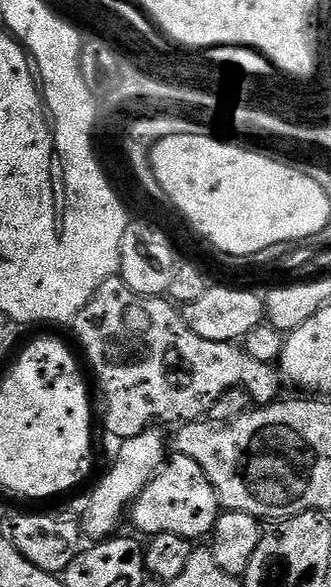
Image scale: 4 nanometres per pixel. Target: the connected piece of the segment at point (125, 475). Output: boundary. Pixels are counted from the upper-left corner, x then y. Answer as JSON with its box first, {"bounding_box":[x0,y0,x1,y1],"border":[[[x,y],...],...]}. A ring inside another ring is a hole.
{"bounding_box":[82,428,166,540],"border":[[[149,428],[143,434],[133,438],[123,439],[119,443],[120,451],[116,454],[116,463],[108,470],[108,475],[96,486],[96,491],[88,498],[88,507],[82,517],[82,530],[92,540],[103,540],[113,537],[116,525],[125,521],[130,507],[140,493],[147,486],[154,475],[160,473],[161,466],[165,465],[166,438],[159,434],[159,429]]]}

